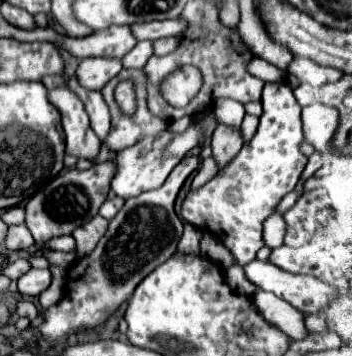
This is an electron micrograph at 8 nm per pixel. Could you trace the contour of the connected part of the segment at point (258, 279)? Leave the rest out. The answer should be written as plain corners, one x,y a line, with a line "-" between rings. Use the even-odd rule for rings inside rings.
249,262
245,266
245,276
261,290
273,292
305,314
317,314
333,300
333,288
329,284
313,276
283,272
277,266
271,266
271,262

